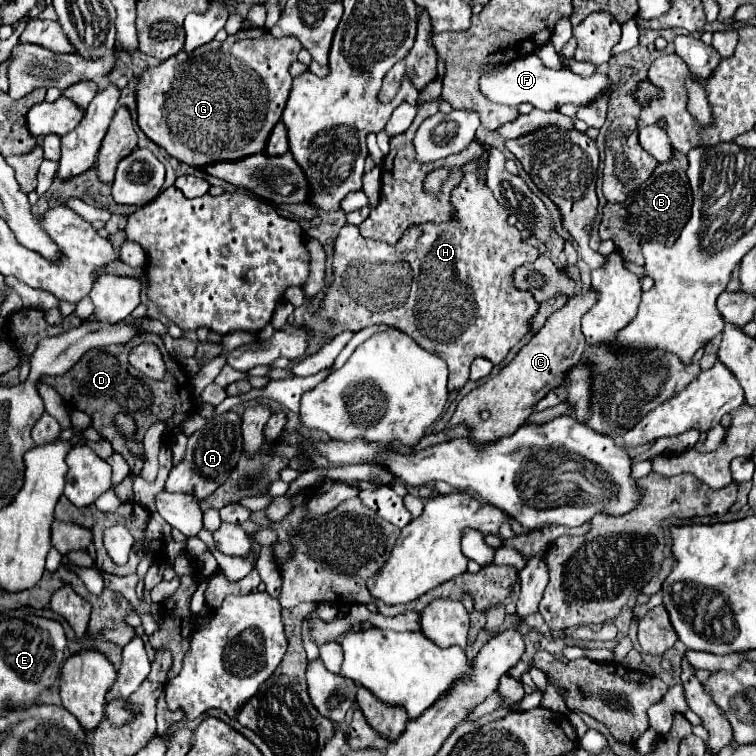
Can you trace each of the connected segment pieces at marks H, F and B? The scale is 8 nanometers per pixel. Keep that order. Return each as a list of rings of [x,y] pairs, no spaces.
[[[467,162],[467,166],[461,168],[463,170],[463,178],[461,182],[451,190],[451,204],[455,208],[455,214],[453,214],[453,220],[449,224],[435,224],[435,222],[421,222],[419,226],[411,226],[411,230],[407,230],[407,234],[403,234],[403,238],[399,238],[399,242],[395,246],[389,246],[385,242],[377,242],[377,240],[367,240],[359,234],[357,226],[351,226],[351,224],[345,224],[337,238],[335,238],[335,244],[333,244],[333,282],[329,286],[329,290],[325,292],[323,300],[321,300],[321,306],[317,310],[317,318],[325,318],[325,320],[331,320],[333,322],[333,328],[331,328],[331,334],[329,338],[345,332],[345,330],[351,330],[351,332],[359,332],[367,326],[373,326],[373,324],[387,324],[387,326],[393,326],[397,330],[401,330],[403,334],[411,336],[417,344],[423,346],[423,350],[427,352],[433,352],[437,354],[439,358],[443,358],[447,362],[447,368],[449,368],[449,392],[457,392],[461,390],[467,381],[469,380],[469,366],[475,358],[483,357],[491,361],[493,364],[499,364],[507,352],[529,332],[531,328],[531,318],[535,316],[535,312],[539,310],[539,304],[535,302],[533,294],[531,292],[523,292],[523,290],[517,290],[515,284],[513,284],[513,272],[517,266],[523,266],[531,260],[535,260],[539,256],[537,248],[535,246],[529,246],[521,240],[521,234],[515,226],[509,226],[507,224],[507,210],[493,198],[491,190],[485,186],[483,178],[479,176],[479,164],[477,162]]]
[[[515,60],[499,74],[481,76],[481,92],[489,100],[493,100],[497,104],[507,104],[507,106],[519,106],[519,104],[527,102],[527,104],[535,106],[537,110],[545,110],[545,112],[559,110],[563,104],[587,106],[591,102],[597,102],[603,96],[607,96],[607,100],[611,100],[611,94],[615,90],[617,90],[617,86],[609,80],[607,74],[595,72],[589,78],[581,78],[571,68],[551,70],[551,68],[543,66],[541,60]]]
[[[673,152],[673,158],[665,164],[659,164],[653,176],[639,190],[633,190],[623,204],[607,202],[603,208],[603,220],[599,224],[599,238],[613,240],[617,250],[637,266],[643,266],[641,256],[643,242],[657,240],[671,246],[679,238],[683,226],[691,216],[691,188],[687,182],[685,168],[687,156],[681,152]]]

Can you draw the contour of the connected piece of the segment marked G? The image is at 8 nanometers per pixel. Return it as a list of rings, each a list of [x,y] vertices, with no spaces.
[[[247,28],[235,36],[227,36],[225,42],[213,40],[193,52],[179,52],[177,56],[171,56],[171,60],[147,68],[137,76],[137,124],[145,136],[169,156],[195,168],[259,154],[265,148],[271,128],[283,114],[293,82],[289,66],[297,60],[299,50],[299,40],[293,36],[273,38],[263,28]]]

